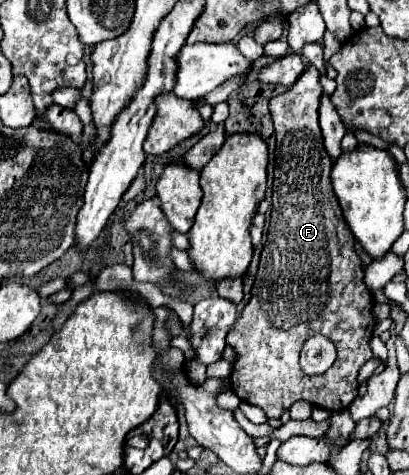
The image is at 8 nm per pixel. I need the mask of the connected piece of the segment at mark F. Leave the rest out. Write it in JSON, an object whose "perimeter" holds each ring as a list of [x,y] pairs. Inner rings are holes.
{"perimeter":[[[307,65],[301,77],[283,93],[269,101],[269,111],[275,125],[277,149],[273,167],[273,203],[267,241],[263,245],[259,271],[251,289],[251,299],[243,309],[237,325],[229,331],[227,345],[237,351],[231,373],[231,389],[241,399],[265,411],[267,417],[281,417],[281,409],[305,399],[329,411],[347,409],[357,397],[357,373],[361,365],[373,359],[369,339],[373,335],[373,295],[363,283],[361,259],[355,253],[355,237],[343,221],[337,197],[331,189],[331,165],[319,129],[319,105],[323,89],[319,85],[321,73]],[[313,335],[325,335],[335,343],[337,359],[323,375],[305,375],[299,367],[299,351]]]}

